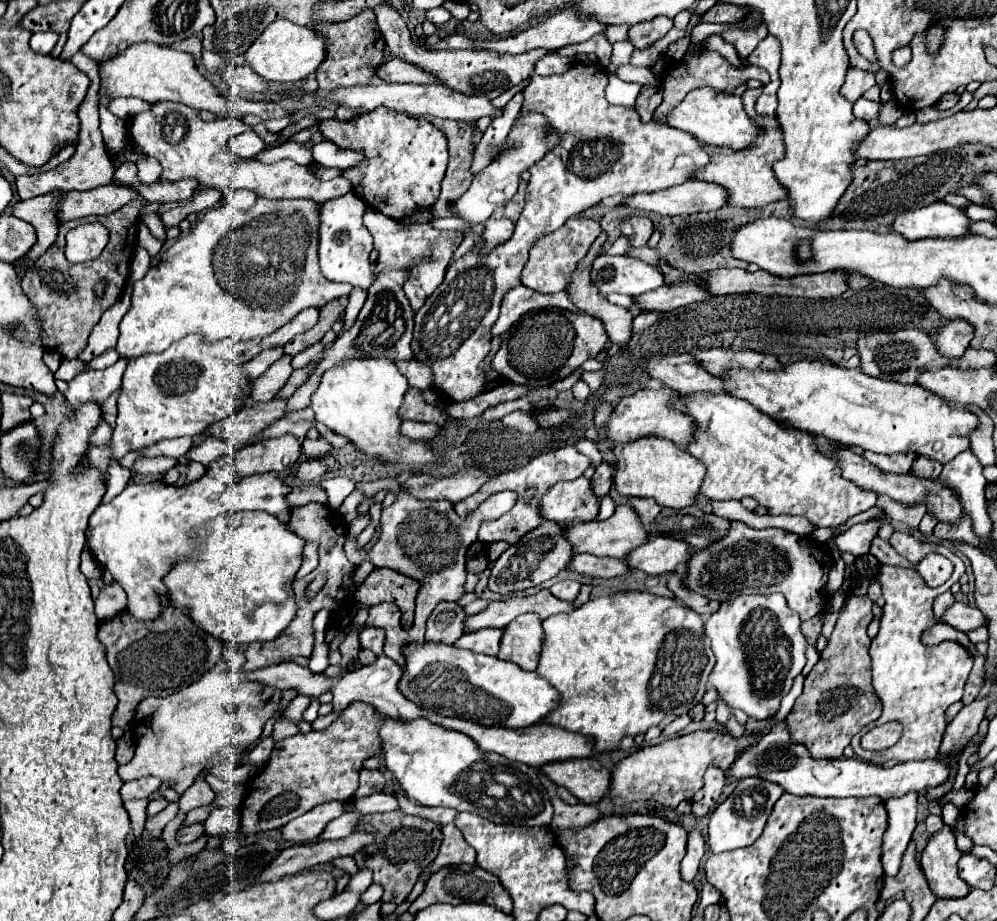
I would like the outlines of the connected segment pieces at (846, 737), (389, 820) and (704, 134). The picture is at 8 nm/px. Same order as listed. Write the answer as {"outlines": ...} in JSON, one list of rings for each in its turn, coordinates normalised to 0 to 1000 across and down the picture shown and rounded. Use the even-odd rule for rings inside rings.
{"outlines":[[[[851,646],[822,718],[806,737],[806,752],[798,759],[788,779],[792,800],[796,800],[802,809],[808,809],[816,824],[843,824],[847,811],[853,809],[853,802],[867,787],[879,783],[885,772],[885,763],[877,752],[873,733],[873,692],[869,689],[873,674],[875,653],[871,648]]],[[[399,878],[393,883],[365,885],[359,894],[359,900],[377,907],[377,913],[373,917],[361,922],[355,928],[359,941],[369,941],[375,946],[375,959],[381,959],[385,963],[383,978],[403,980],[411,972],[421,946],[439,928],[439,920],[443,913],[441,896],[423,887],[405,885]]],[[[702,94],[692,99],[686,110],[672,121],[670,134],[678,140],[684,140],[688,144],[694,144],[700,149],[704,155],[710,157],[722,157],[722,160],[732,160],[736,164],[750,162],[760,153],[764,147],[762,138],[748,125],[744,107],[740,103],[728,103],[728,101],[718,101],[712,94]]]]}

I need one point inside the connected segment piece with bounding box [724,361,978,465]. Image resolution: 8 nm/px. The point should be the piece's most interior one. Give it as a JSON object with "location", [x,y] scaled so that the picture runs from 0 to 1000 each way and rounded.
{"location":[848,440]}

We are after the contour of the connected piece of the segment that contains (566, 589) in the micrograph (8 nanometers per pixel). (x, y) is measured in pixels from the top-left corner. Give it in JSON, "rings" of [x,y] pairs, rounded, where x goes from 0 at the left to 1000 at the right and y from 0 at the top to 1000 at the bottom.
{"rings":[[[568,629],[568,631],[562,631],[562,633],[554,635],[552,642],[554,642],[560,650],[576,653],[578,646],[580,646],[580,642],[582,642],[582,633],[580,633],[580,631],[574,631],[574,629]]]}

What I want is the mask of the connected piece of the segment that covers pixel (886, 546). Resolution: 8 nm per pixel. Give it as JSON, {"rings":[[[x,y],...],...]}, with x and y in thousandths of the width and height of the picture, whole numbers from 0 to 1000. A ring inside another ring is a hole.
{"rings":[[[877,583],[875,587],[875,594],[873,594],[873,600],[883,609],[883,611],[893,611],[893,613],[907,613],[911,616],[911,609],[905,607],[895,594],[891,587],[885,587],[883,583]]]}

